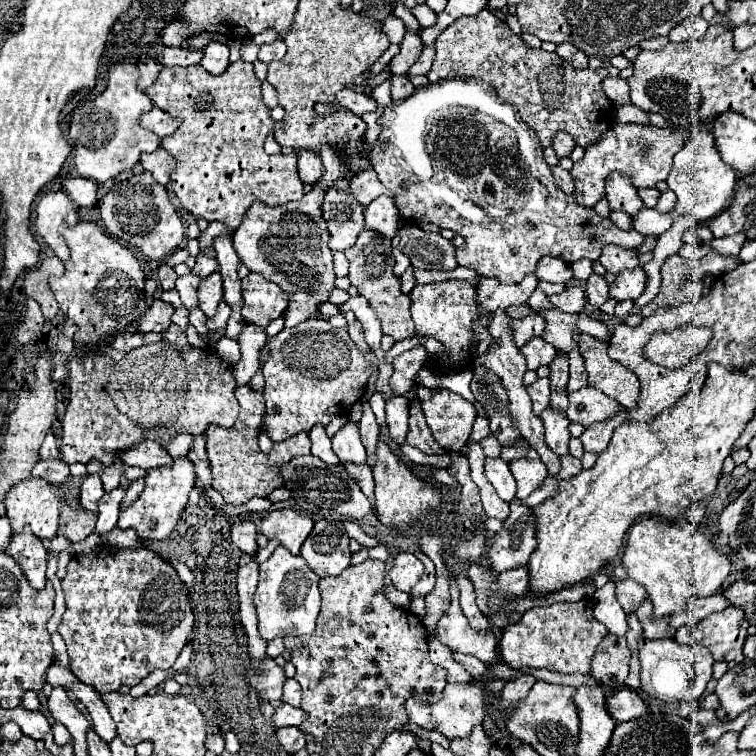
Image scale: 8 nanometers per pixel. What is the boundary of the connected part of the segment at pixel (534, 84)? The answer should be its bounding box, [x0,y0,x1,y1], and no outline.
[426,9,614,149]

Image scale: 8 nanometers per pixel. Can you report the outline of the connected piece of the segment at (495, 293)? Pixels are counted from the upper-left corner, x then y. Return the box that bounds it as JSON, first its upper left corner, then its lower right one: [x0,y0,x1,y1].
[478,273,538,313]

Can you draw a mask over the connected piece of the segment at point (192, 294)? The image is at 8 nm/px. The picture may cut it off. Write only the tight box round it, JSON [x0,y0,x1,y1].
[175,275,202,309]

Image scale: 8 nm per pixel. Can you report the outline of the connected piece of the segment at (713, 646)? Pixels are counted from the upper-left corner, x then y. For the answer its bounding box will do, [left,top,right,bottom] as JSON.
[674,605,748,663]

